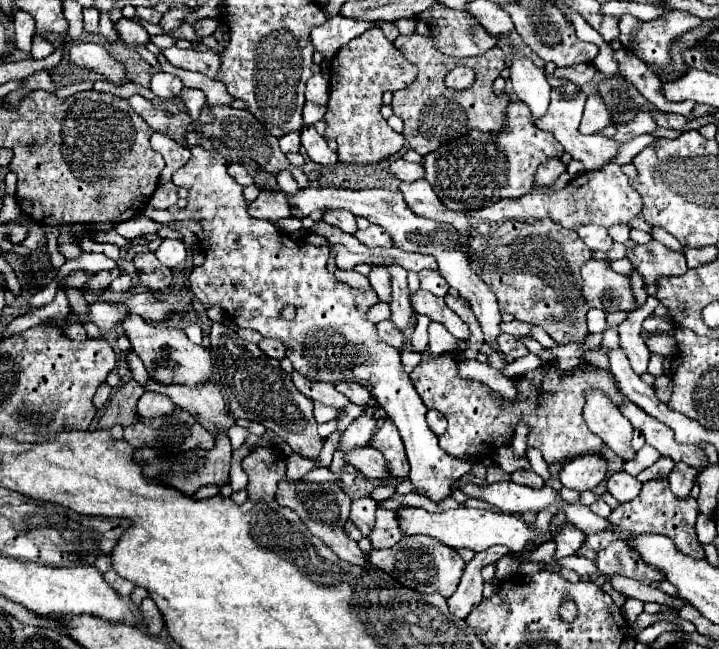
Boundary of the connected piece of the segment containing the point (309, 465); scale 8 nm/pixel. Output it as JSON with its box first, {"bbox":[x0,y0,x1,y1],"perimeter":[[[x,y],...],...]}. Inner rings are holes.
{"bbox":[287,455,317,481],"perimeter":[[[291,455],[291,457],[287,457],[287,479],[289,481],[299,481],[307,471],[311,471],[315,467],[317,465],[313,461],[303,459],[299,455]]]}

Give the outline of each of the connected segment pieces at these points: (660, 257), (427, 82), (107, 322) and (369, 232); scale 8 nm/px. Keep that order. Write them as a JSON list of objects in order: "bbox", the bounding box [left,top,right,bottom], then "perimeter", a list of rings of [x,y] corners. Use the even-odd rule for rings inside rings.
[{"bbox":[627,241,687,285],"perimeter":[[[653,241],[649,245],[635,245],[633,249],[629,249],[627,257],[633,263],[635,271],[643,277],[645,285],[657,283],[661,277],[665,277],[669,273],[687,271],[685,255],[675,253],[657,241]]]},{"bbox":[393,35,509,155],"perimeter":[[[399,35],[393,43],[411,63],[417,67],[417,77],[415,83],[409,83],[405,89],[393,93],[393,113],[399,115],[405,123],[403,135],[411,143],[411,147],[421,155],[429,155],[435,149],[439,149],[445,141],[459,139],[467,135],[469,131],[483,131],[483,133],[501,133],[505,129],[505,109],[509,105],[509,97],[497,95],[493,91],[493,81],[499,77],[499,73],[505,69],[505,53],[501,47],[489,49],[485,55],[471,57],[471,59],[455,59],[449,55],[443,55],[433,39],[427,39],[423,35],[409,35],[403,37]],[[455,65],[469,65],[475,67],[475,83],[471,89],[455,91],[445,87],[443,77],[445,73],[455,67]],[[419,137],[419,139],[417,139]],[[423,137],[423,139],[421,139]]]},{"bbox":[89,303,129,331],"perimeter":[[[95,303],[89,307],[89,319],[101,329],[101,331],[109,331],[113,329],[129,311],[113,305],[113,303]]]},{"bbox":[353,225,391,247],"perimeter":[[[369,225],[365,231],[355,231],[353,233],[361,243],[369,245],[369,247],[391,247],[391,239],[385,235],[385,231],[381,231],[381,227],[377,225]]]}]

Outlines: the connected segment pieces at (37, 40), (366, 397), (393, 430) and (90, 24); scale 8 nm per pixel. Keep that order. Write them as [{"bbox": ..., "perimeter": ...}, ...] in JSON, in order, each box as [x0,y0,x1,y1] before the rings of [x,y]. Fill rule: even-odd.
[{"bbox":[31,37,53,59],"perimeter":[[[33,37],[33,47],[31,47],[31,55],[35,59],[43,59],[43,57],[49,57],[53,53],[53,45],[47,41],[47,39],[41,39],[41,37]]]},{"bbox":[335,381,371,405],"perimeter":[[[341,381],[341,383],[337,383],[335,389],[343,395],[347,395],[351,399],[351,403],[355,403],[355,405],[367,405],[371,401],[369,391],[365,391],[365,387],[361,387],[355,381]]]},{"bbox":[369,417,409,477],"perimeter":[[[385,417],[379,433],[375,433],[375,437],[371,439],[369,445],[379,449],[385,455],[385,459],[389,463],[389,469],[393,471],[395,477],[407,475],[409,463],[407,463],[407,457],[405,457],[405,447],[401,443],[397,427],[393,425],[393,421],[389,417]]]},{"bbox":[83,9,99,33],"perimeter":[[[97,9],[83,11],[83,19],[85,19],[87,33],[99,33],[99,11]]]}]

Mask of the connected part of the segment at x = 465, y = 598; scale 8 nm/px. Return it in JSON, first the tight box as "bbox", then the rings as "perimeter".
{"bbox":[447,546,509,619],"perimeter":[[[493,546],[487,551],[475,553],[475,557],[465,565],[463,577],[459,581],[457,591],[447,599],[449,611],[461,619],[465,619],[473,607],[477,607],[483,599],[483,579],[481,579],[481,569],[489,563],[497,562],[503,556],[509,554],[509,548],[505,546]]]}

